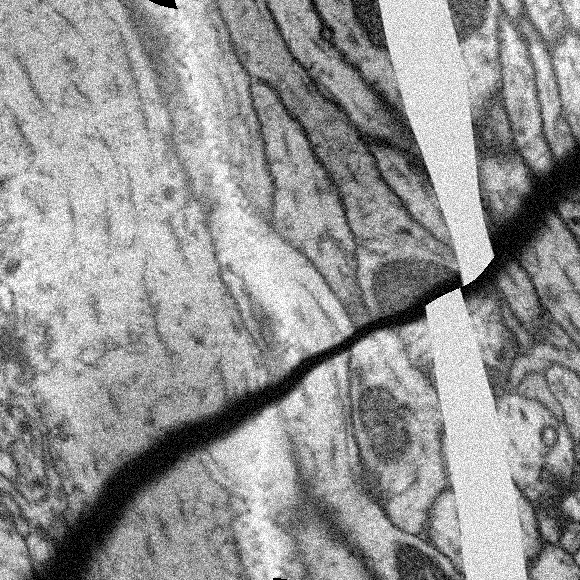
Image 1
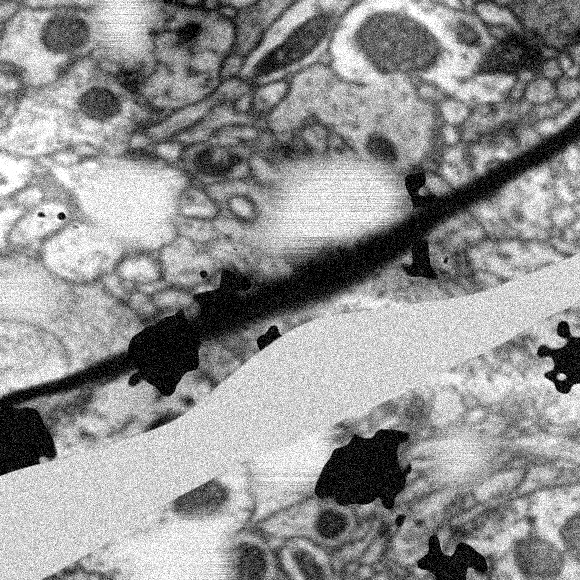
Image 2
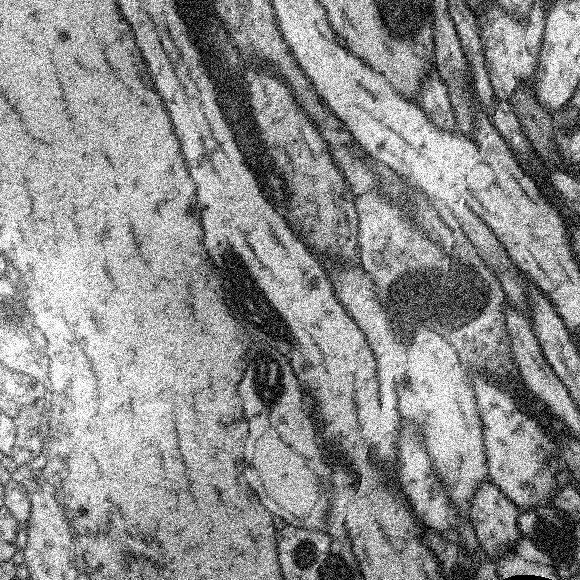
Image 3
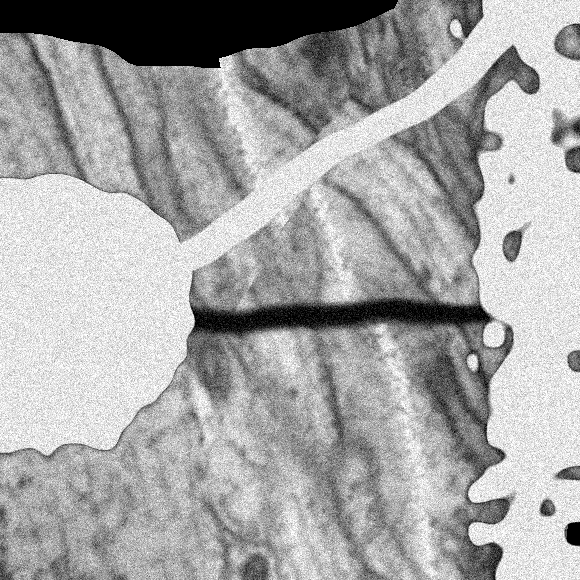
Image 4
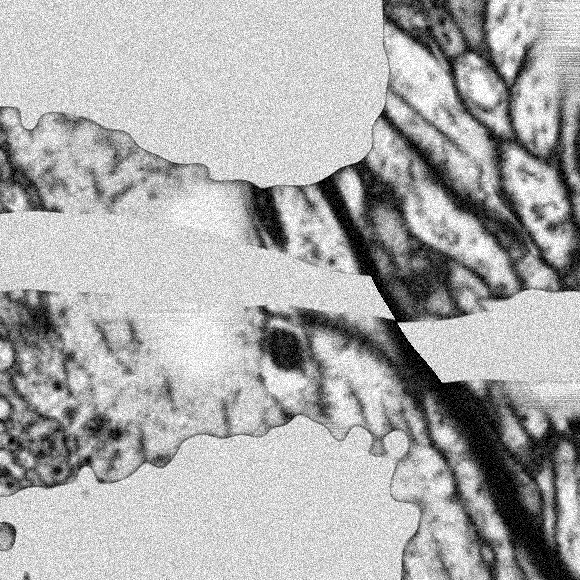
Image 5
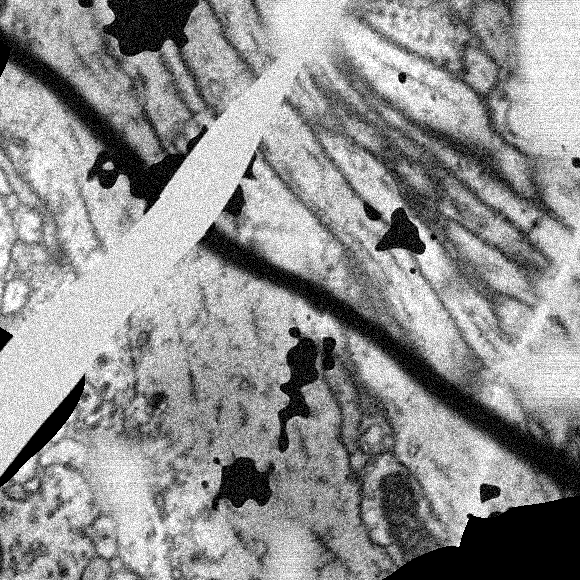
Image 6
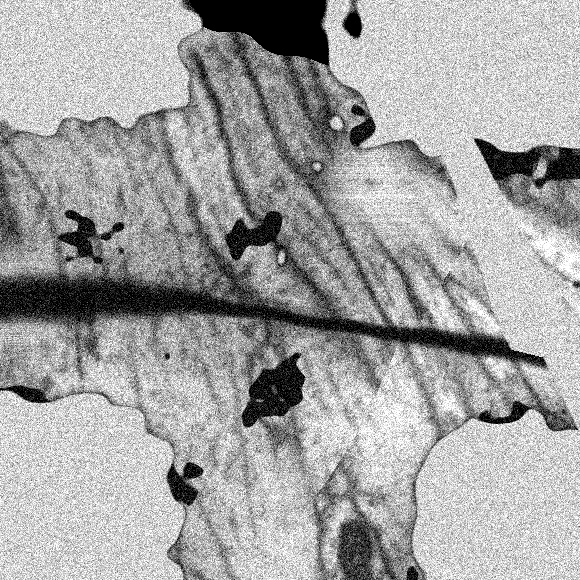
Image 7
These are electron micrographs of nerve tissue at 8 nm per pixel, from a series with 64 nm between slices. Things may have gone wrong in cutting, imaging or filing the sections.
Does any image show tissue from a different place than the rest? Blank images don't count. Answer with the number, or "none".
2

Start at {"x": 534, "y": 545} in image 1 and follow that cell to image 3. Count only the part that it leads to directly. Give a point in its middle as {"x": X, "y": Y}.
{"x": 494, "y": 516}

